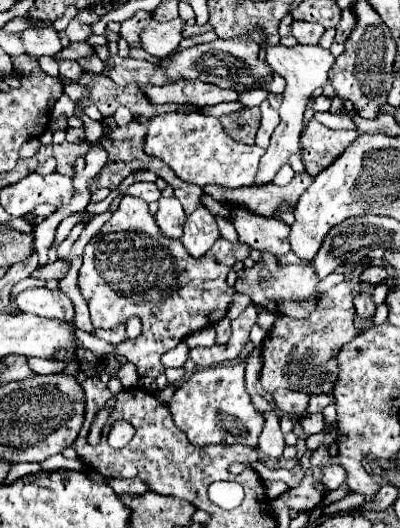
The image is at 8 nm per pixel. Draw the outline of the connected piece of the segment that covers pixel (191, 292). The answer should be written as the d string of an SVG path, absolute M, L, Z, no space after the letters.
M122 197L118 209L104 223L104 227L90 239L84 247L84 261L80 267L80 291L90 307L90 317L94 327L112 329L120 323L126 323L128 317L138 315L142 319L142 333L136 337L134 349L126 349L126 357L136 365L140 377L152 377L164 373L164 365L160 363L160 355L168 349L176 347L184 337L184 327L208 327L220 321L236 293L226 285L226 273L234 263L204 263L204 255L200 259L192 259L180 241L168 239L162 235L154 217L148 213L148 203L140 197Z

